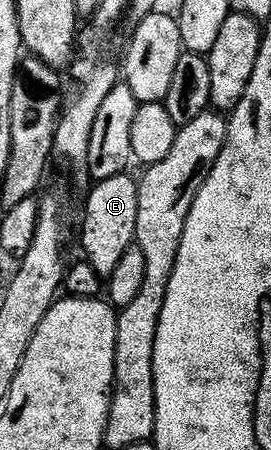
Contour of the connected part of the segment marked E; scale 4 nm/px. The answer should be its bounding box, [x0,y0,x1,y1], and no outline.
[80,172,138,279]

